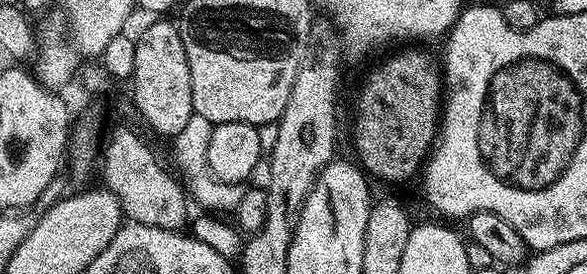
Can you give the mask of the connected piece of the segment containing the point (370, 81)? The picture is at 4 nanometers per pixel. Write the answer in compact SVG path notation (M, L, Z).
M399 47L396 53L391 53L388 57L383 57L367 74L363 77L363 82L359 85L359 90L355 93L355 118L351 121L351 141L355 144L354 156L368 178L379 181L407 181L411 176L418 174L424 168L425 162L436 144L441 124L441 110L445 100L445 78L441 72L441 65L438 60L434 61L429 54L419 47Z

